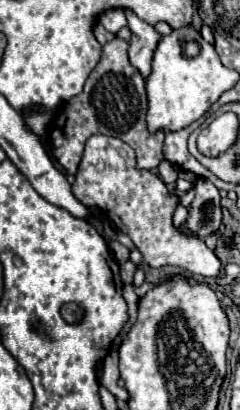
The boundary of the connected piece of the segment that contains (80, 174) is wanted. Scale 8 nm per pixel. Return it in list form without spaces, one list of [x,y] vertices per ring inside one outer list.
[[[96,134],[86,140],[72,192],[84,206],[100,208],[108,220],[136,244],[144,256],[144,264],[152,268],[172,264],[204,278],[220,274],[222,264],[214,252],[198,236],[174,226],[172,218],[178,208],[178,196],[168,190],[156,172],[140,170],[136,166],[134,150],[120,138]]]

